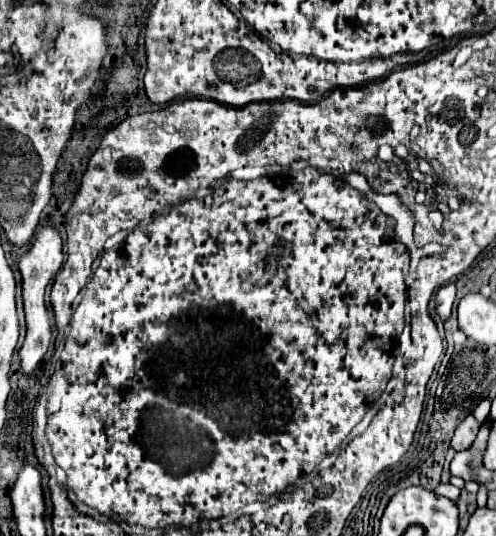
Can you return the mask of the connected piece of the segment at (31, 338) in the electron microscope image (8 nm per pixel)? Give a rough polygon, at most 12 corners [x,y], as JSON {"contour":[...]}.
{"contour":[[44,227],[22,255],[26,339],[20,369],[32,375],[52,327],[44,291],[62,267],[62,239]]}

